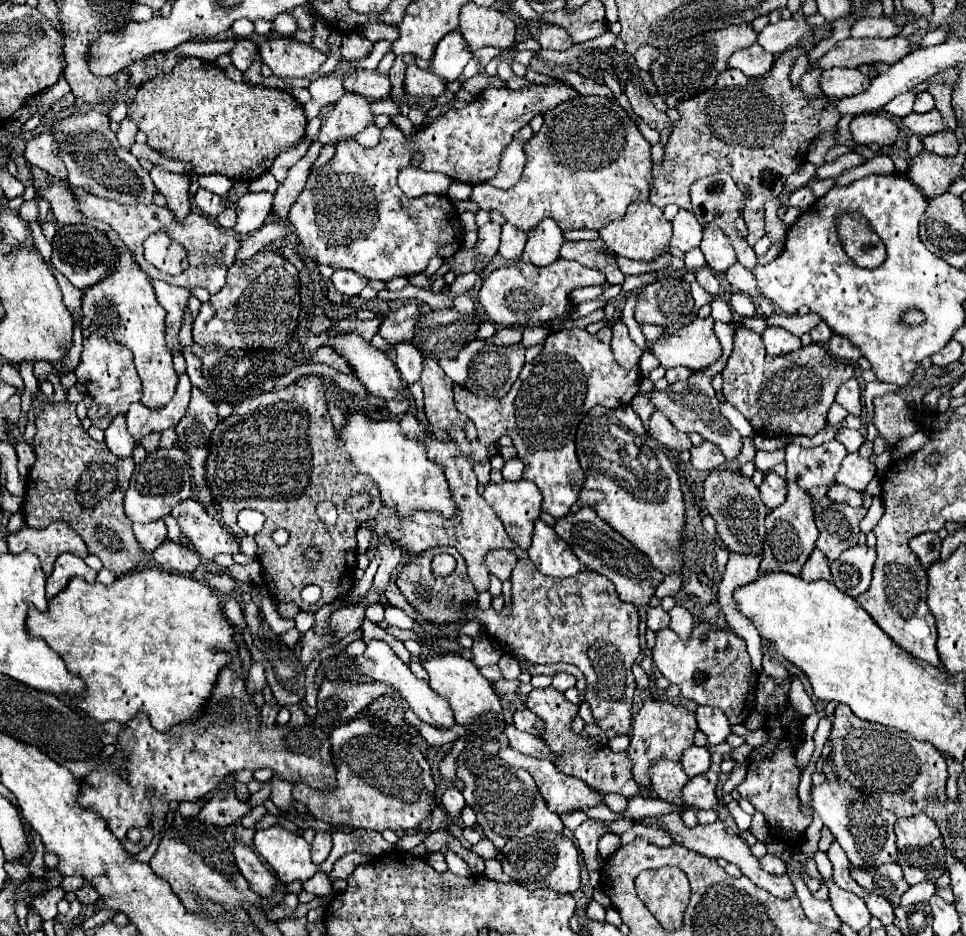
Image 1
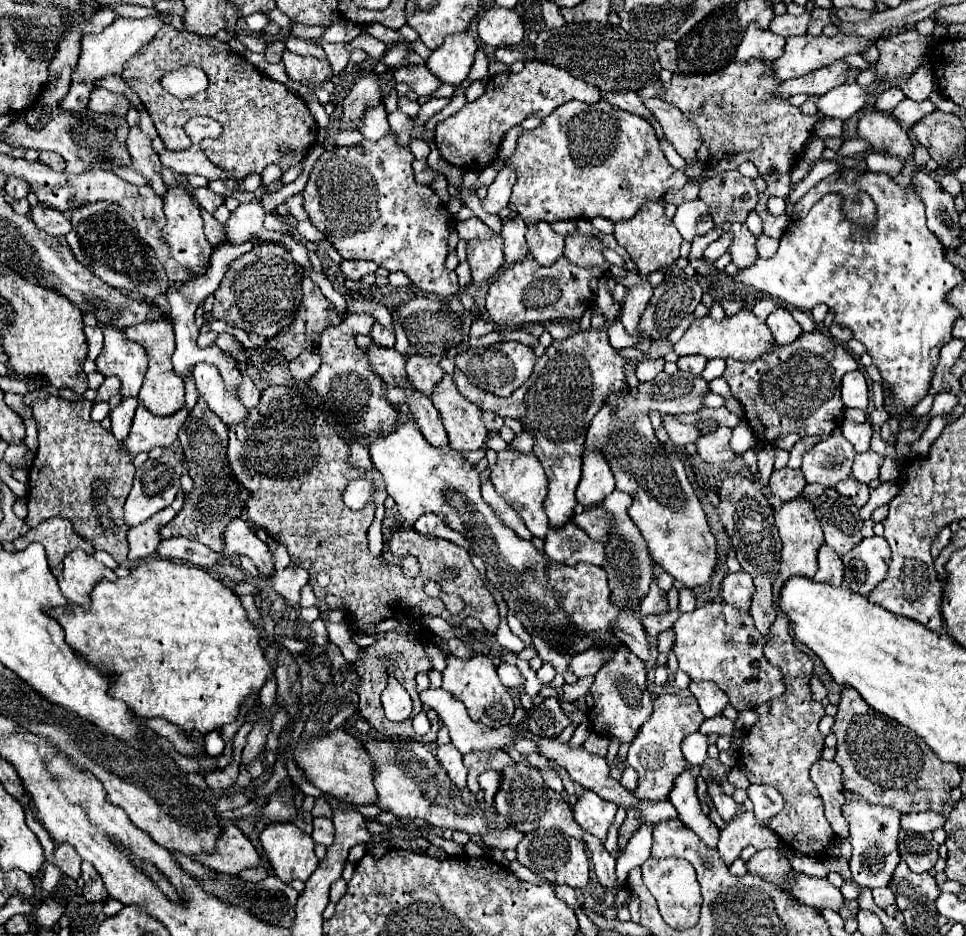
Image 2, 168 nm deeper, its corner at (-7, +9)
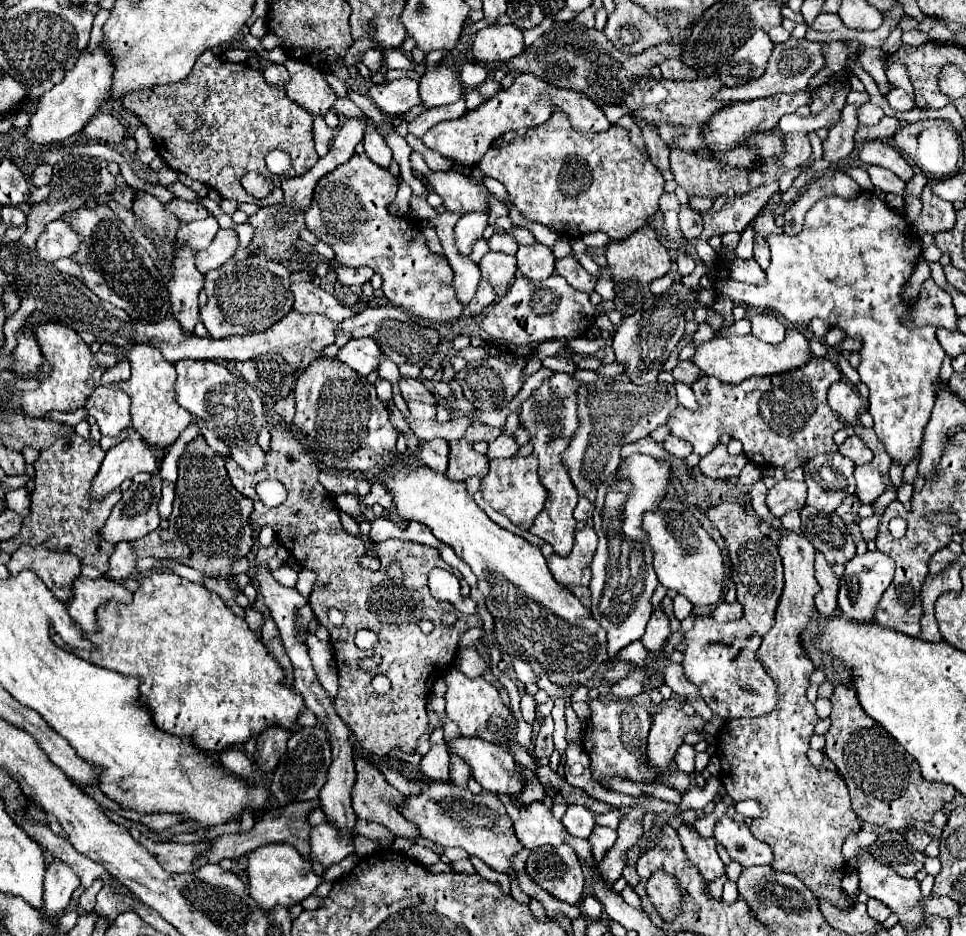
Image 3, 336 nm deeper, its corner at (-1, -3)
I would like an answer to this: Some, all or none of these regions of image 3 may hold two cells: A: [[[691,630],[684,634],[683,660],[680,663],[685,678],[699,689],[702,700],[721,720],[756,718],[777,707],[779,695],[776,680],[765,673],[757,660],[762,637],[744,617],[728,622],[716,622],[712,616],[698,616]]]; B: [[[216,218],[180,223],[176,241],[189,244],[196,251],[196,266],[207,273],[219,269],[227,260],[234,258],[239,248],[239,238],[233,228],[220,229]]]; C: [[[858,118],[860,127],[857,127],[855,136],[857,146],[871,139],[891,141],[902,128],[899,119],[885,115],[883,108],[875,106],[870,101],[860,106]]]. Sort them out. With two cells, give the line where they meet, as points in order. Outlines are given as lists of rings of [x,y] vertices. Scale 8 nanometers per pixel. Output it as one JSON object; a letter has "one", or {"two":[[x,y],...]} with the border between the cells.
{"A":"one","B":{"two":[[220,229],[206,247],[196,251]]},"C":{"two":[[886,115],[874,125],[860,125]]}}

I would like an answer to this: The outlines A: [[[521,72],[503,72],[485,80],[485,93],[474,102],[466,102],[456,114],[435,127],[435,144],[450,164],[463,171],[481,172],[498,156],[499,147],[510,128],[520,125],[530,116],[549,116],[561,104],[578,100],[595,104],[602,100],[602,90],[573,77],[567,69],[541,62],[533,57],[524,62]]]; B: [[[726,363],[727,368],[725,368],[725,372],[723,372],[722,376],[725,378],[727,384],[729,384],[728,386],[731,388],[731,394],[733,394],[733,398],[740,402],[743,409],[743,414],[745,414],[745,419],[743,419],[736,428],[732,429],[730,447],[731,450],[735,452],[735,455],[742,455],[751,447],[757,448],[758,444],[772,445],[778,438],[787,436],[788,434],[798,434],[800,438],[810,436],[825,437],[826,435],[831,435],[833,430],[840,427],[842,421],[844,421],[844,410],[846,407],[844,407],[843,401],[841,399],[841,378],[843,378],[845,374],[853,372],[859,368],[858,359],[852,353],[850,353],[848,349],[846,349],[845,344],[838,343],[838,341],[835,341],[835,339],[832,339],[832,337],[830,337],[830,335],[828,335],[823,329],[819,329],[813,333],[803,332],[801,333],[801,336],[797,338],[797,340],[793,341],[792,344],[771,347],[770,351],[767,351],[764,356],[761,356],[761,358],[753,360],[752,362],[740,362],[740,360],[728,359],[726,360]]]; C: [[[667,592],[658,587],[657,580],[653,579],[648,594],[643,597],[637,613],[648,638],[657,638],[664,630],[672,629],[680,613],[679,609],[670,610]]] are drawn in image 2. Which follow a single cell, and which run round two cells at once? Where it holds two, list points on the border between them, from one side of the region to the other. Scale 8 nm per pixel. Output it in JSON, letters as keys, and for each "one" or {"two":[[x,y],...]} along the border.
{"A":"one","B":{"two":[[743,419],[752,431],[759,443]]},"C":{"two":[[669,610],[662,613],[644,615],[640,619]]}}

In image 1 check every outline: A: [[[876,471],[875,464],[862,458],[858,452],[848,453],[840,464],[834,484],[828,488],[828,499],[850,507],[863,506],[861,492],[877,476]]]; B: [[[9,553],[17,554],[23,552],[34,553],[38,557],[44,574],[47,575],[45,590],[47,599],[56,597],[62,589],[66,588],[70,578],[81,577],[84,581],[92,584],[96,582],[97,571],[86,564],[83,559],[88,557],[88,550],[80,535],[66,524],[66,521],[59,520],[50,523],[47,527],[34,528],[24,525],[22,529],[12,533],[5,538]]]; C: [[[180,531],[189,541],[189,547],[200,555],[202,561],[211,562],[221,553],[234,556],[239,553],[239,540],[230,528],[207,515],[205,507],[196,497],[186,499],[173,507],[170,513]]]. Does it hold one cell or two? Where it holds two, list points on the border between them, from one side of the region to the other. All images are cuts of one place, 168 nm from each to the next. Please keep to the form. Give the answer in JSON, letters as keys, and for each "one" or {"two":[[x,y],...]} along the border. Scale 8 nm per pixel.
{"A":{"two":[[835,482],[848,486],[860,492]]},"B":{"two":[[82,560],[72,552],[63,552],[54,561],[49,576]]},"C":"one"}

